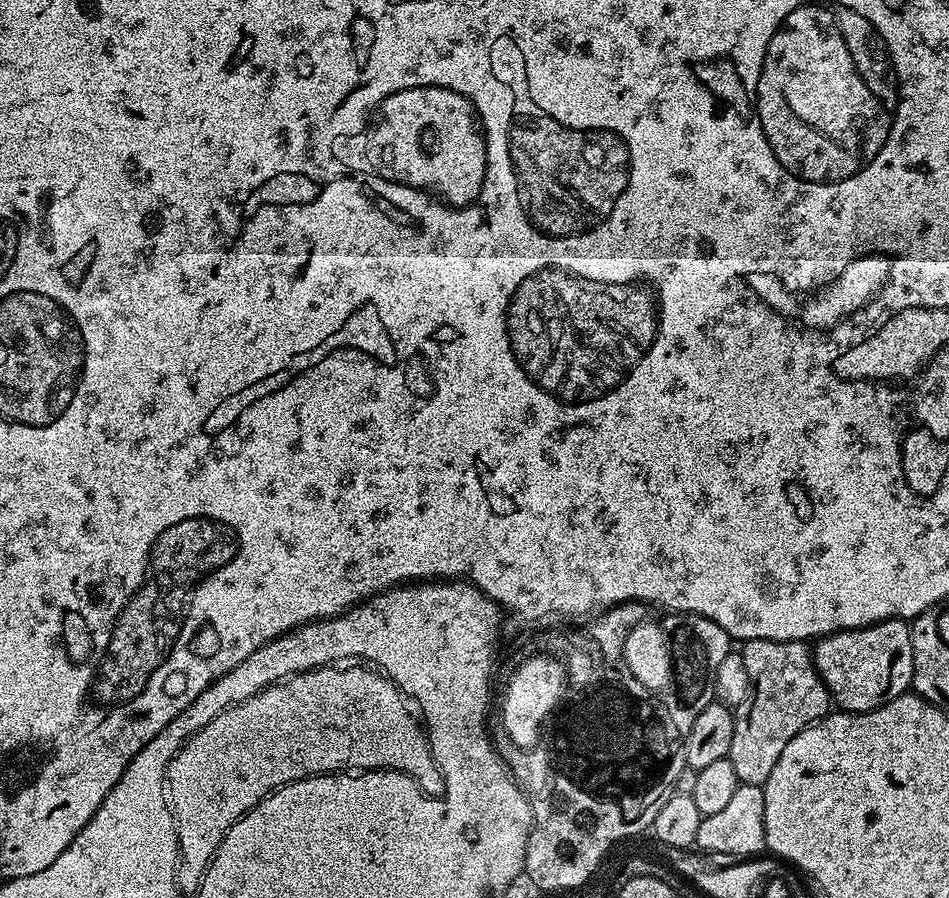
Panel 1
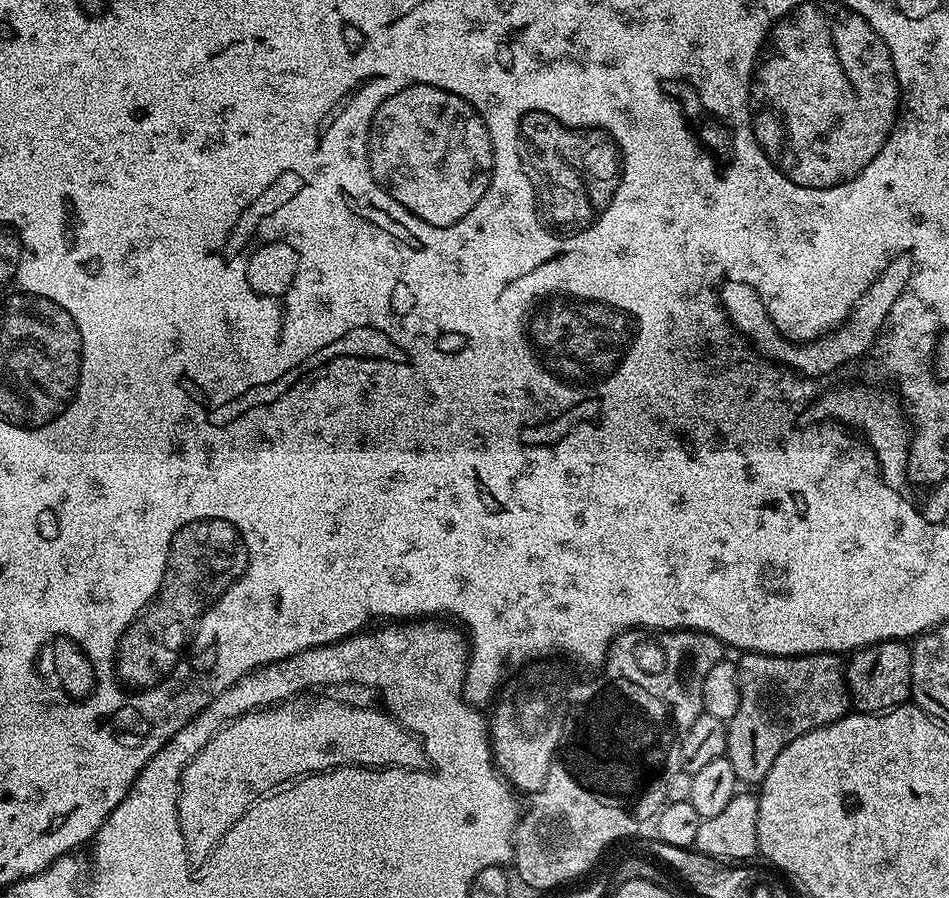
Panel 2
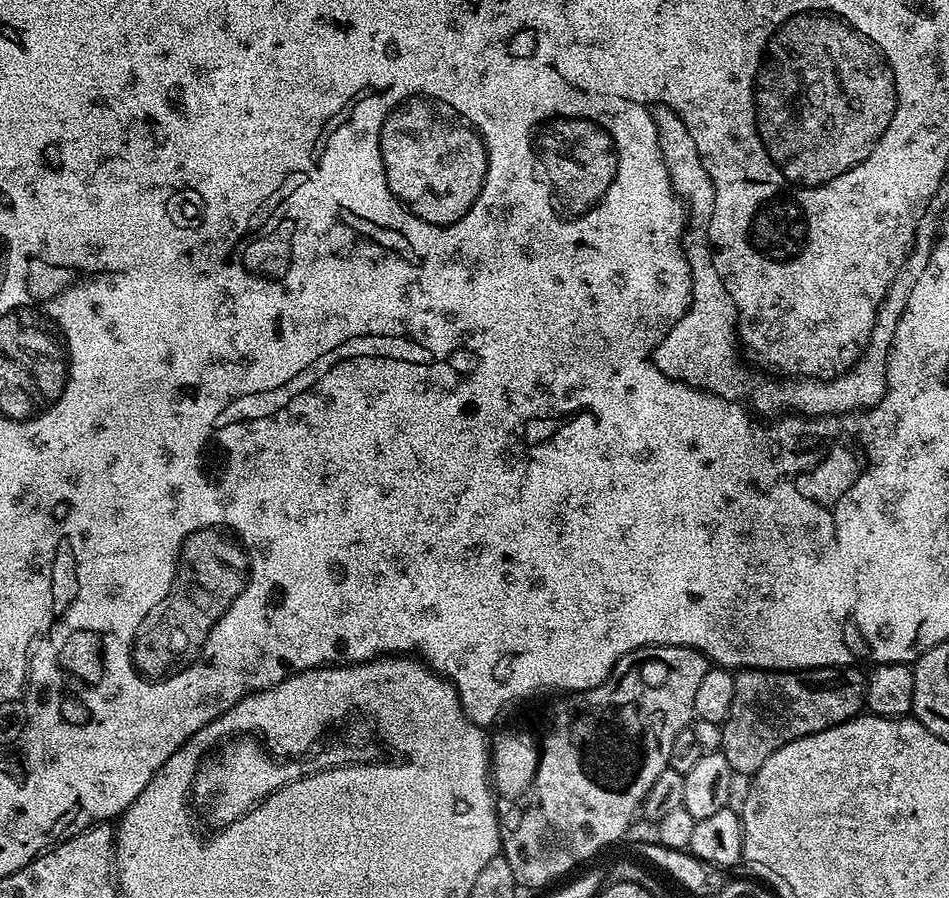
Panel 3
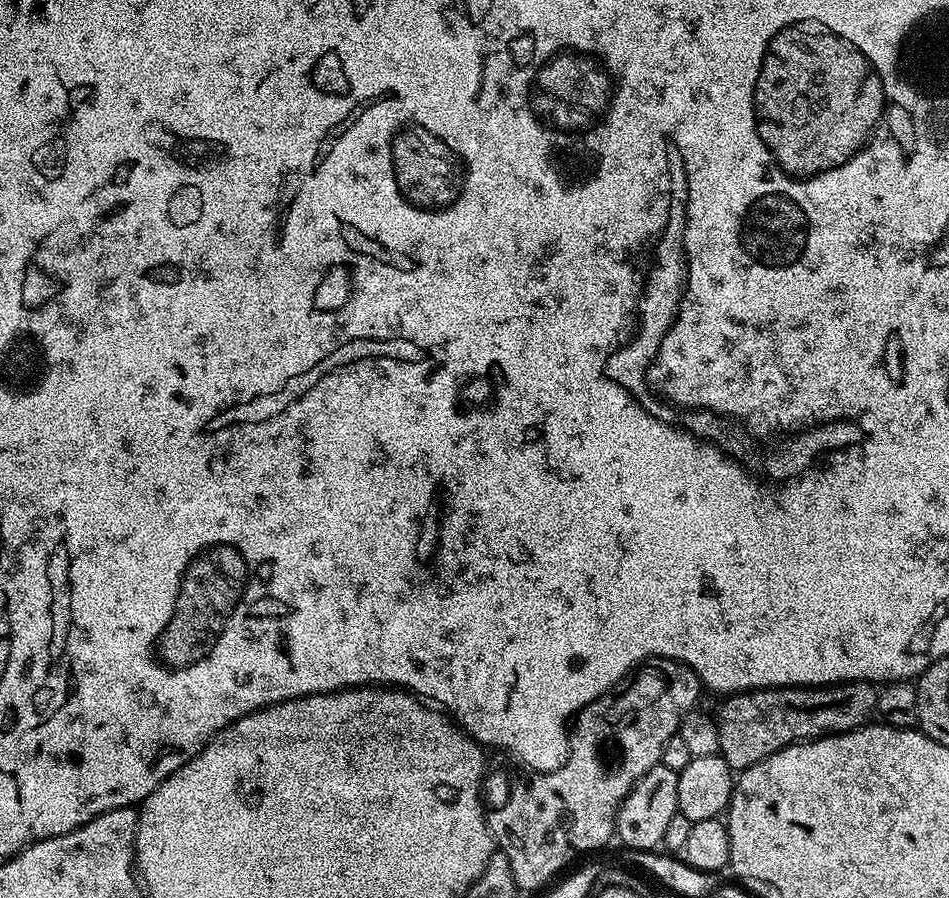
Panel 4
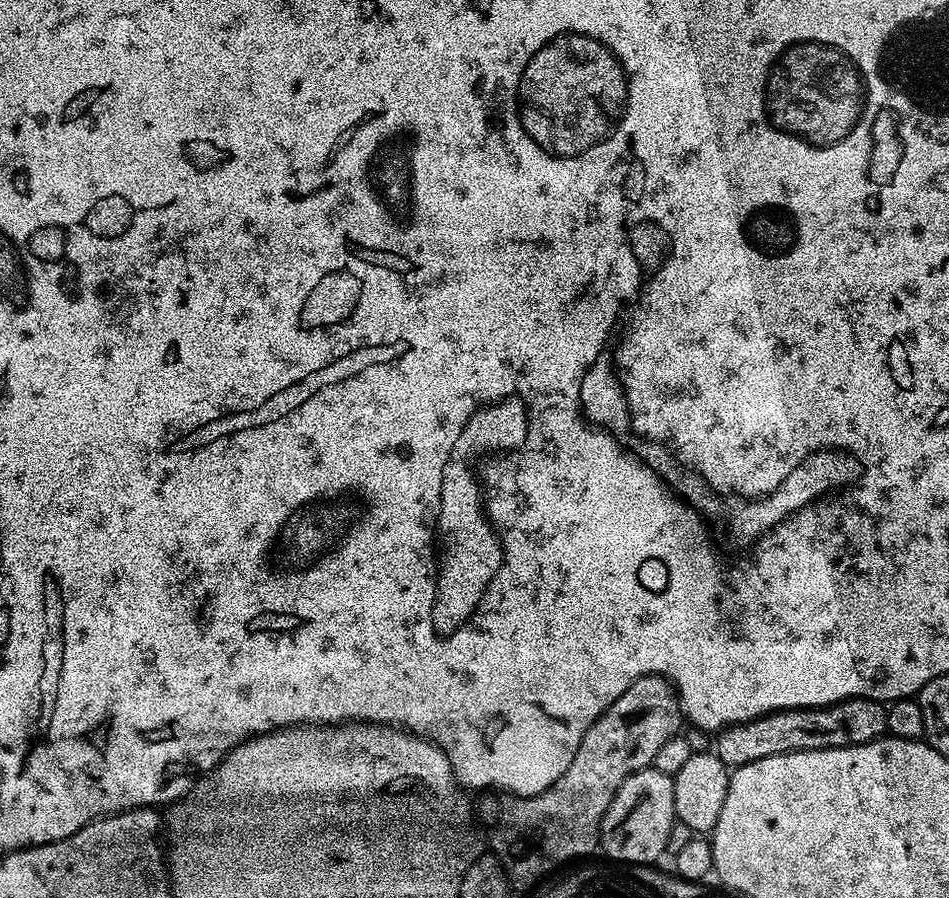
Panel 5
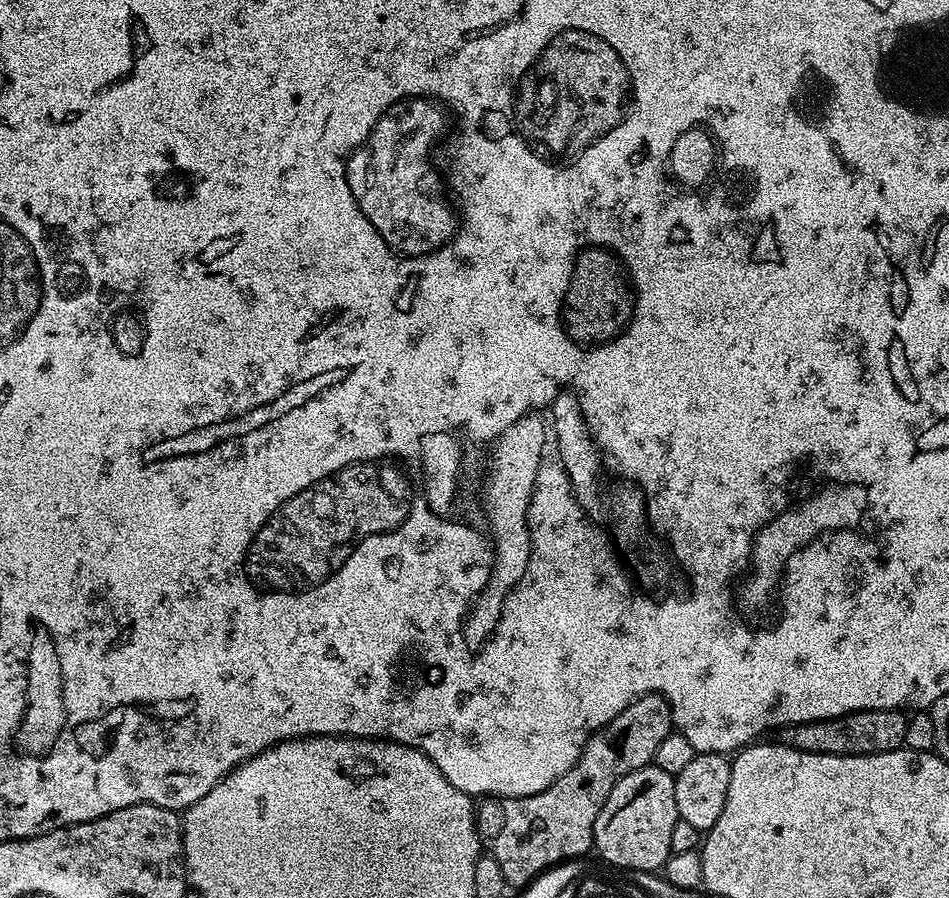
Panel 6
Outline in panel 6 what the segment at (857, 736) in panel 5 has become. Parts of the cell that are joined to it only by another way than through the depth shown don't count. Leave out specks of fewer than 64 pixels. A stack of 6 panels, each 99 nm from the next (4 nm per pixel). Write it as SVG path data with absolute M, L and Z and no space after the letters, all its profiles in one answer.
M899 708L866 710L851 712L829 720L791 725L783 729L782 740L789 748L796 748L799 752L817 752L835 756L869 756L901 747L906 738L907 725L908 716Z

